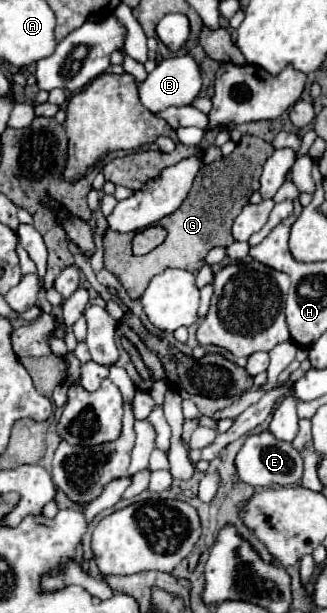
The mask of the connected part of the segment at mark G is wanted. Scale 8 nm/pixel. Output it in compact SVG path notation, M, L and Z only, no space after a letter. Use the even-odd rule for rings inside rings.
M243 135L241 143L229 157L223 157L211 165L203 165L181 207L159 221L159 225L167 229L165 241L147 255L137 257L131 253L131 233L115 233L113 229L107 229L103 235L103 263L121 281L131 299L139 299L145 293L149 281L163 269L179 267L195 273L205 265L205 255L213 247L229 247L233 243L231 223L239 215L239 209L249 203L251 193L259 189L261 169L273 151L275 149L271 143Z

